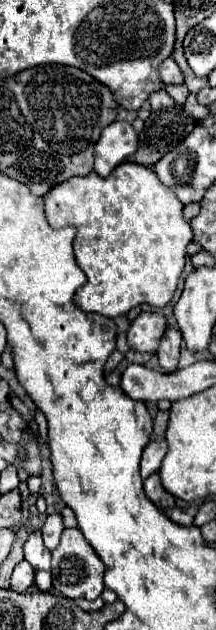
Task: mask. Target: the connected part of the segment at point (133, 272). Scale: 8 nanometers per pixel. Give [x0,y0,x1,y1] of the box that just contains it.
[46,162,192,318]

